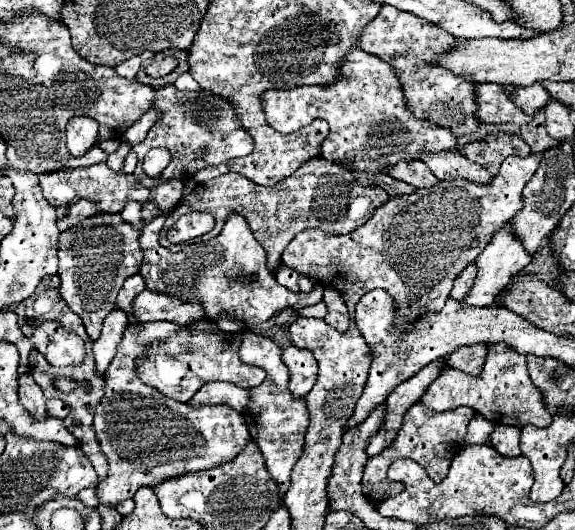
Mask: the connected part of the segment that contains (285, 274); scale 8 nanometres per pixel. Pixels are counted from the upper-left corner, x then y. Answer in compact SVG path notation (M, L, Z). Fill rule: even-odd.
M282 264L278 266L276 280L278 280L278 284L282 284L284 288L288 288L288 290L292 290L292 292L298 292L298 278L300 278L298 272L294 272L294 270L290 270L290 268L282 266Z

